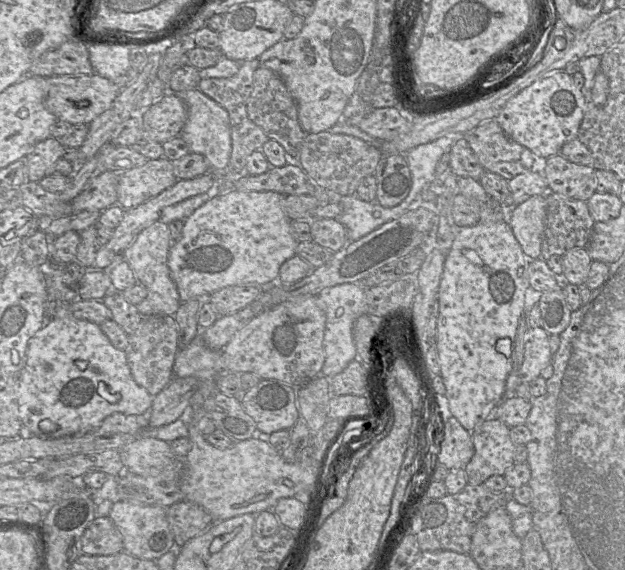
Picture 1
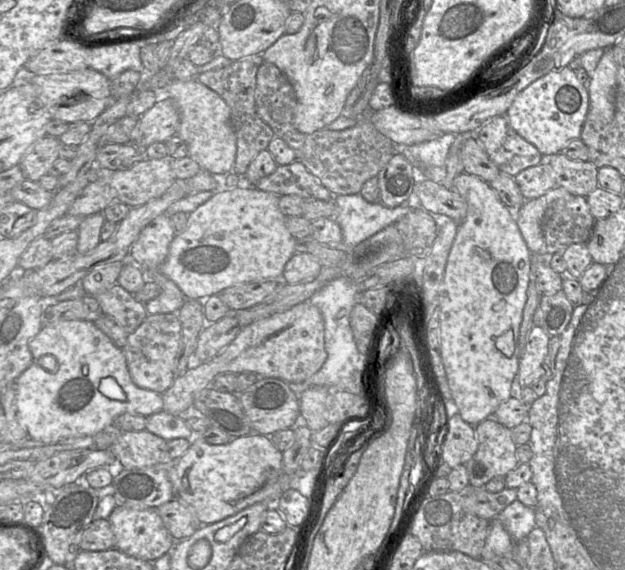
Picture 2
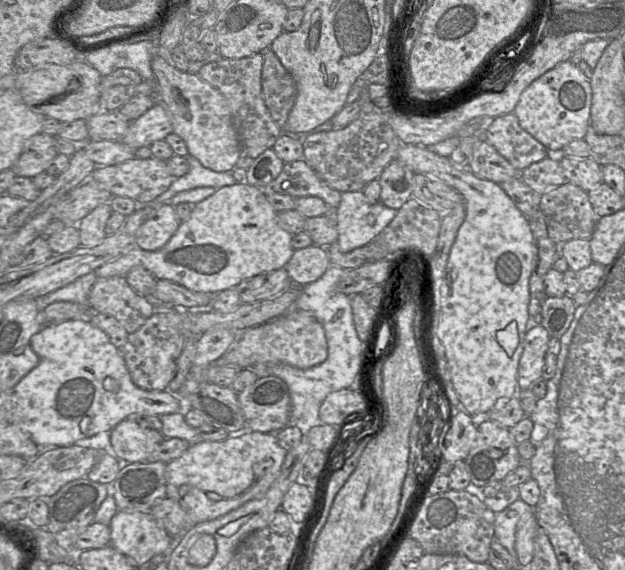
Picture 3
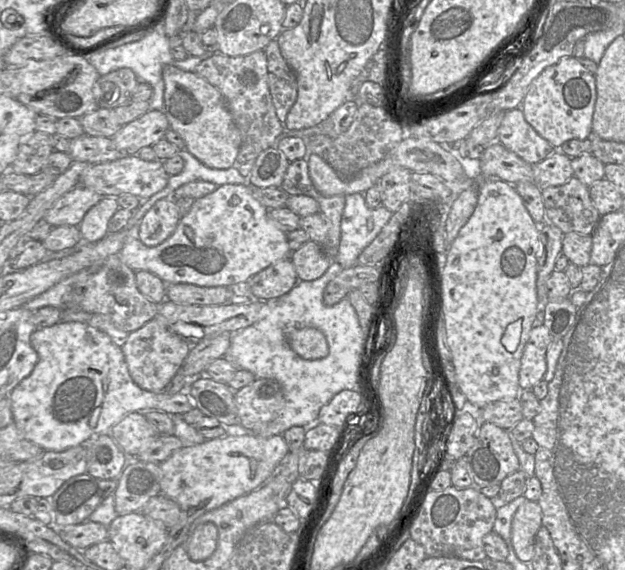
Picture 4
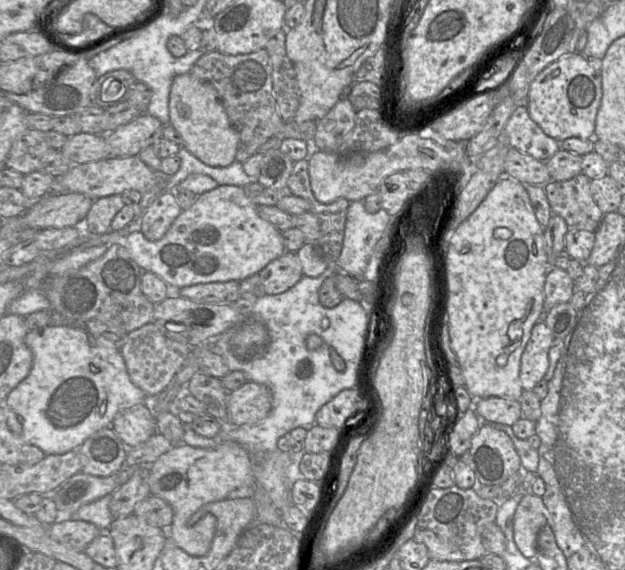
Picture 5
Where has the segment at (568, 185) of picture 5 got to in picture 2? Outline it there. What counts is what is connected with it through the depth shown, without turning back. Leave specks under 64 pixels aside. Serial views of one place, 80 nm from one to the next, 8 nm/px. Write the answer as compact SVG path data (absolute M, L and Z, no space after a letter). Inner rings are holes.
M562 187L544 194L543 237L545 252L562 252L568 246L587 243L596 219L586 197L576 196Z

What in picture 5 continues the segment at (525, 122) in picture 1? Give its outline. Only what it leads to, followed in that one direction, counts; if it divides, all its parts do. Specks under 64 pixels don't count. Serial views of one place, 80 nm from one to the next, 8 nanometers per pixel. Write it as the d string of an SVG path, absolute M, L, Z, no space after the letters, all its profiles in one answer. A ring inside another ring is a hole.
M575 51L552 62L530 84L527 110L530 118L543 132L561 143L576 137L593 139L596 115L602 98L602 77L582 56Z

